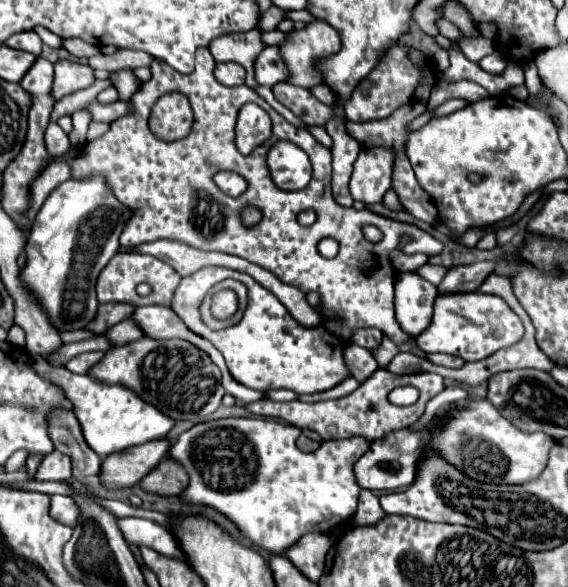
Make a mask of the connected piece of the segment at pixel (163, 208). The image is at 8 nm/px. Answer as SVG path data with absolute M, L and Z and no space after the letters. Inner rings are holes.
M197 49L197 67L189 75L181 75L179 71L173 71L173 67L169 67L167 63L155 59L151 63L151 81L143 83L131 99L133 115L117 119L103 137L85 145L81 153L69 155L75 179L87 175L105 175L111 191L117 193L117 199L133 211L119 237L119 243L123 247L135 247L157 239L177 239L201 251L221 251L237 255L271 271L283 283L295 285L301 291L321 293L323 325L345 341L351 339L351 331L357 327L377 327L395 343L403 343L405 339L409 339L409 335L403 335L403 331L399 329L393 313L395 271L390 262L389 251L401 247L403 235L409 237L409 241L401 247L408 255L425 253L429 257L436 256L441 253L443 245L419 227L379 217L367 209L355 211L351 207L341 207L331 195L331 151L323 147L307 129L299 129L287 123L267 101L263 101L247 85L221 85L213 77L213 69L215 61L207 49ZM155 91L181 95L163 95L155 105ZM245 103L257 103L259 107L263 107L273 123L271 137L247 157L243 157L235 145L237 116L241 105ZM281 139L293 141L311 159L313 179L301 191L281 191L271 181L265 163L265 151L269 151L269 147ZM217 171L235 171L245 177L245 193L237 199L225 195L213 181L213 175ZM247 205L253 205L263 213L261 223L251 229L243 227L239 219L239 211ZM303 209L317 211L317 221L313 227L301 227L297 223L297 215ZM365 223L371 223L383 231L383 243L373 245L363 237L361 227ZM325 237L333 237L339 243L339 253L335 259L323 259L317 251L317 243ZM333 315L341 317L341 323L325 321L325 317Z

